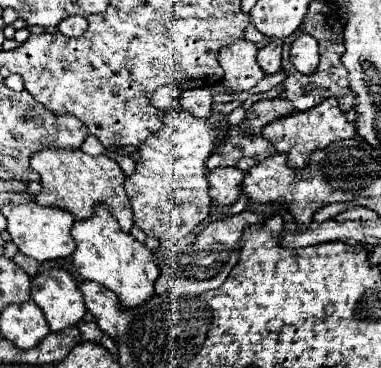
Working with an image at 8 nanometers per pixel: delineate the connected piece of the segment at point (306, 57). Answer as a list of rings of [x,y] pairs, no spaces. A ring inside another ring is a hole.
[[[301,34],[291,44],[291,62],[303,74],[313,74],[319,66],[319,48],[309,34]]]

